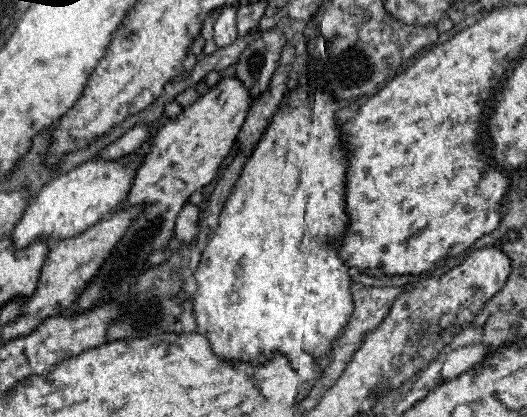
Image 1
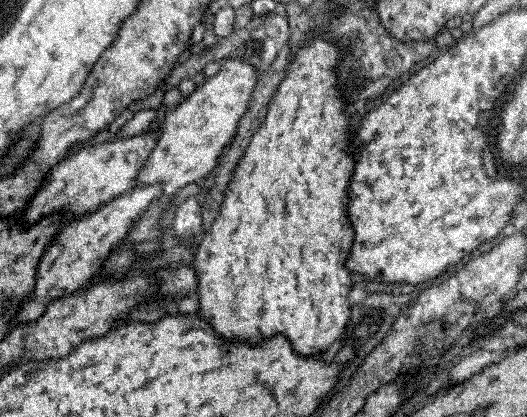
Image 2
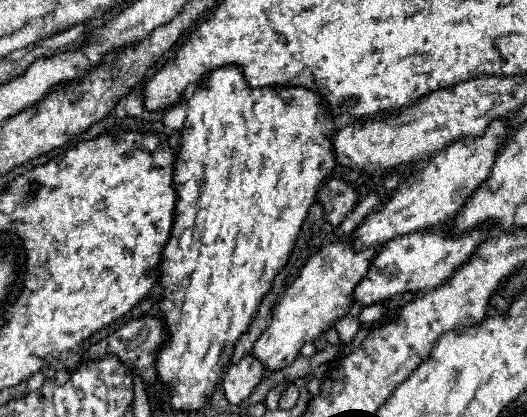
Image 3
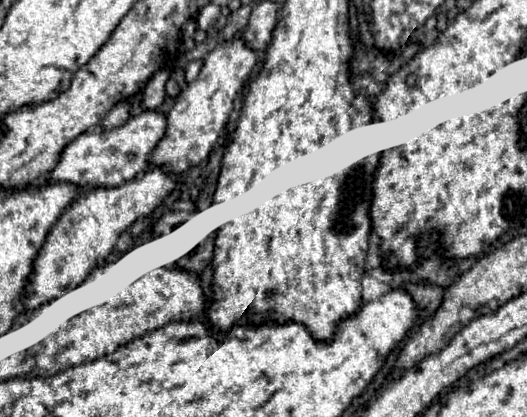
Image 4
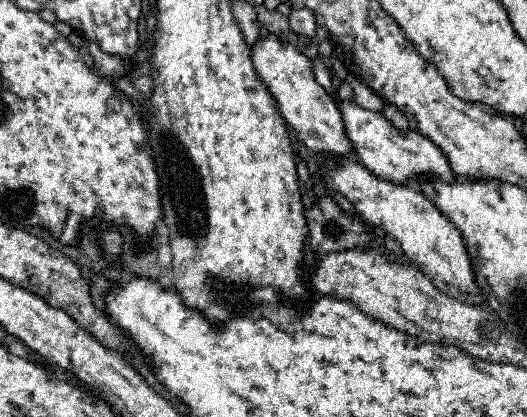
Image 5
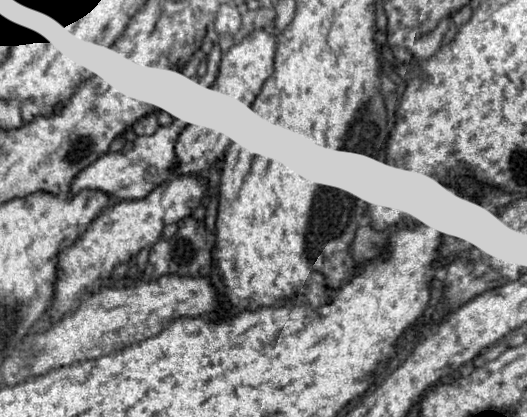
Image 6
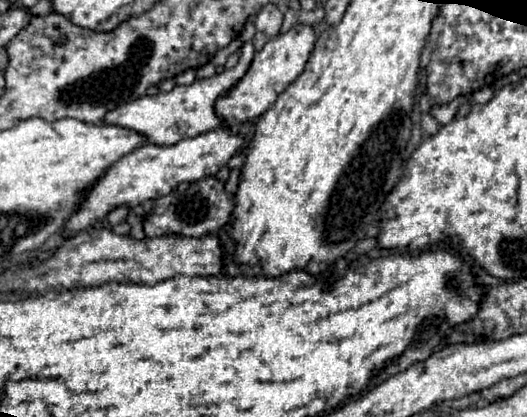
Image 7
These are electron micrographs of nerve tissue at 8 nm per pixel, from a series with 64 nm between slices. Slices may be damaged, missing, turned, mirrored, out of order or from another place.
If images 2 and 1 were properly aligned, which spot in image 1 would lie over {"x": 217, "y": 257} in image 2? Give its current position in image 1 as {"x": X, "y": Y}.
{"x": 216, "y": 268}

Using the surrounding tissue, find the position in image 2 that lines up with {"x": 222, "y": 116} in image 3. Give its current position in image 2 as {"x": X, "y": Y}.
{"x": 312, "y": 298}

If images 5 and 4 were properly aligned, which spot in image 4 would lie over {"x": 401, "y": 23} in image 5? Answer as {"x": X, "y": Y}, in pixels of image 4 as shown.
{"x": 113, "y": 22}

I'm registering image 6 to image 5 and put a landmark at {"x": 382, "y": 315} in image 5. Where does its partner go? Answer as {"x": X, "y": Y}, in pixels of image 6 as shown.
{"x": 134, "y": 338}

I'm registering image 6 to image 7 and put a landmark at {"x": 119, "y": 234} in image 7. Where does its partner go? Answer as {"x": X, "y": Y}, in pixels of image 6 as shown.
{"x": 119, "y": 291}

